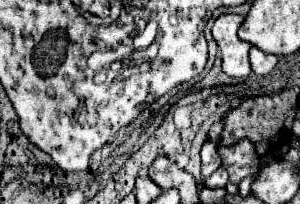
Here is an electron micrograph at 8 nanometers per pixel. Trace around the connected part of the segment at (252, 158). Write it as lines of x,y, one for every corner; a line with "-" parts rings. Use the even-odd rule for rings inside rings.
247,138
233,146
219,148
219,156
223,160
223,168
229,172
229,180
235,184
239,184
245,176
257,174
259,170
259,156
253,142
249,142

